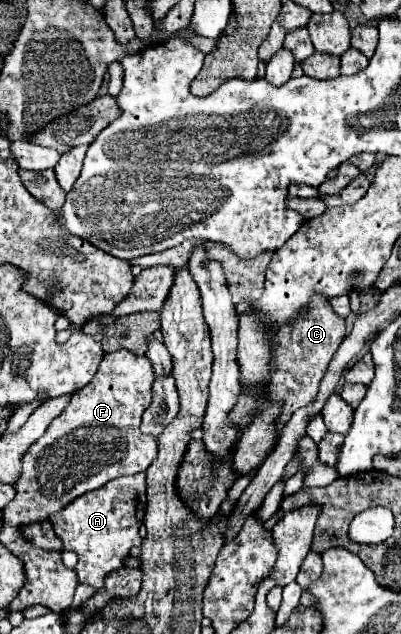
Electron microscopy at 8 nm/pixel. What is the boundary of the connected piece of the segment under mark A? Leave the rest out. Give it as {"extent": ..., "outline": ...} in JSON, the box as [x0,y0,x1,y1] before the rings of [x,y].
{"extent":[50,474,146,588],"outline":[[[134,474],[126,478],[116,478],[106,486],[78,496],[62,512],[50,516],[54,532],[62,540],[64,550],[78,554],[78,564],[74,572],[80,584],[90,584],[102,588],[104,576],[110,570],[122,566],[124,556],[130,554],[132,546],[140,546],[142,538],[138,534],[146,512],[146,474]]]}

